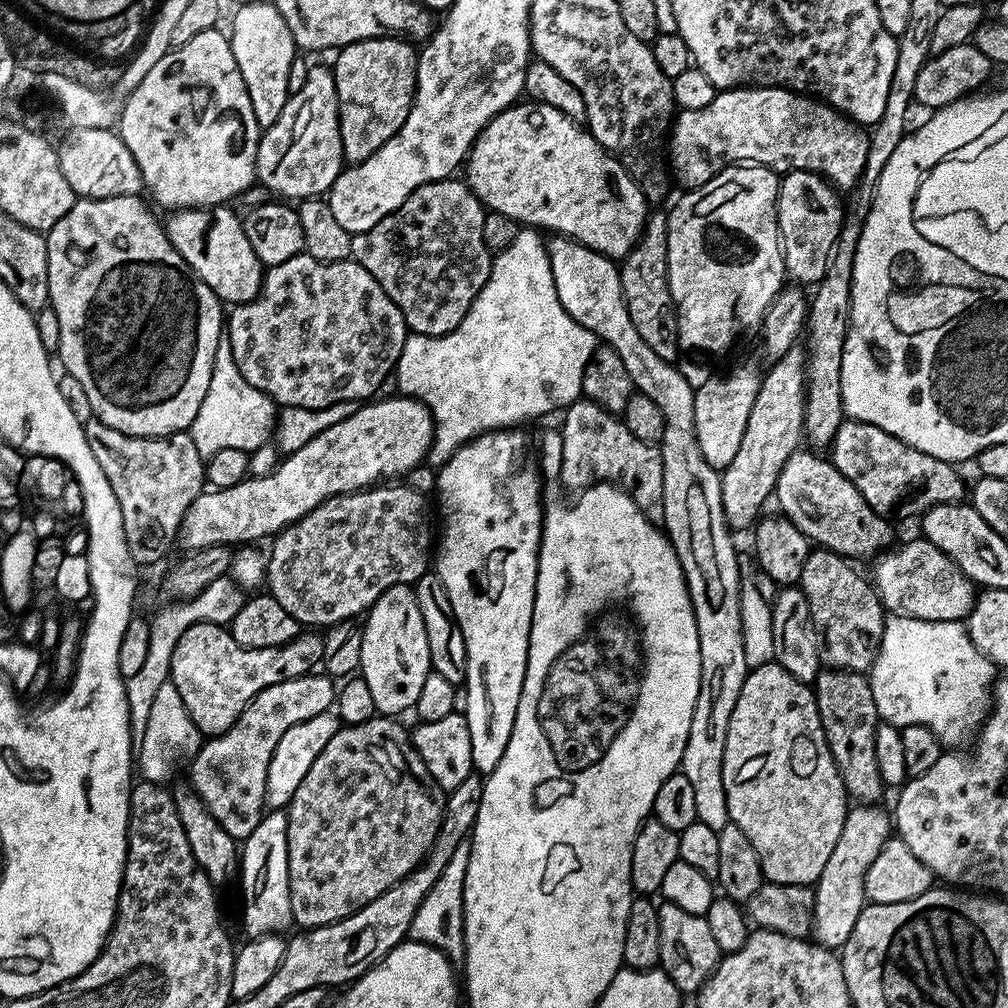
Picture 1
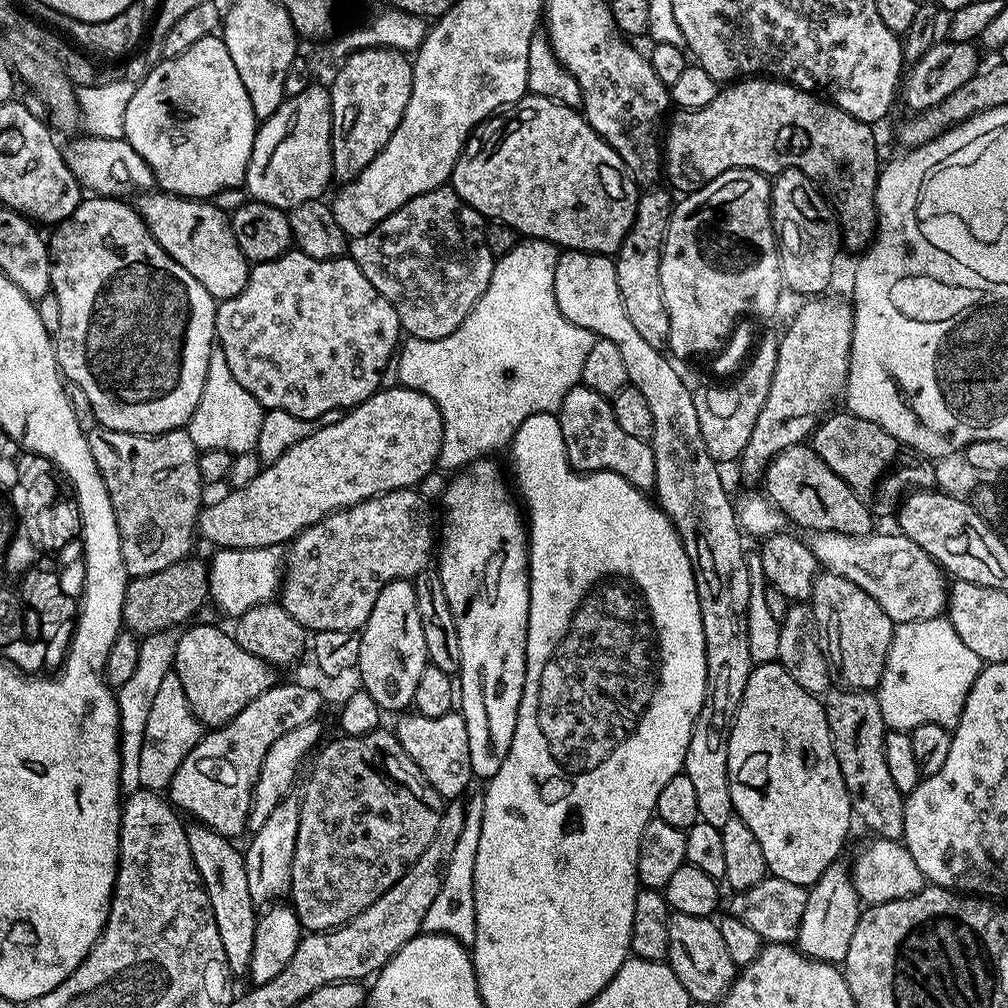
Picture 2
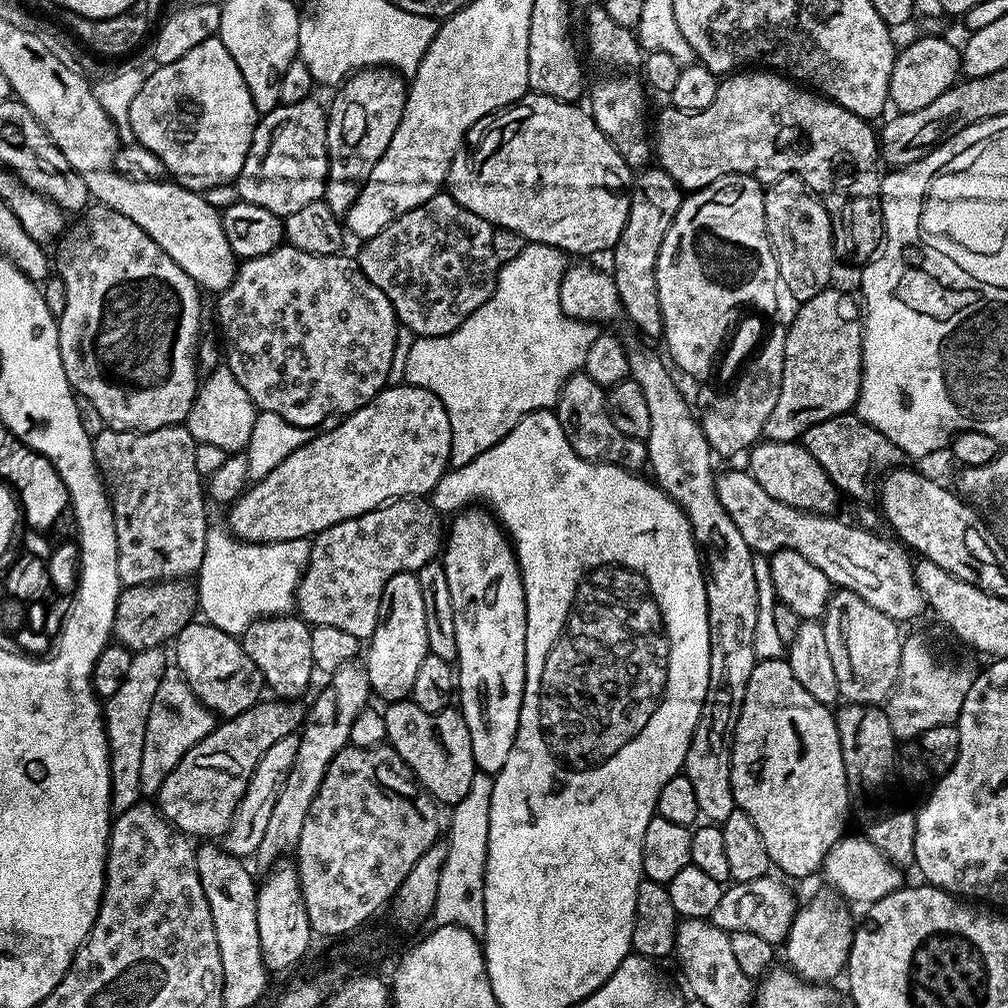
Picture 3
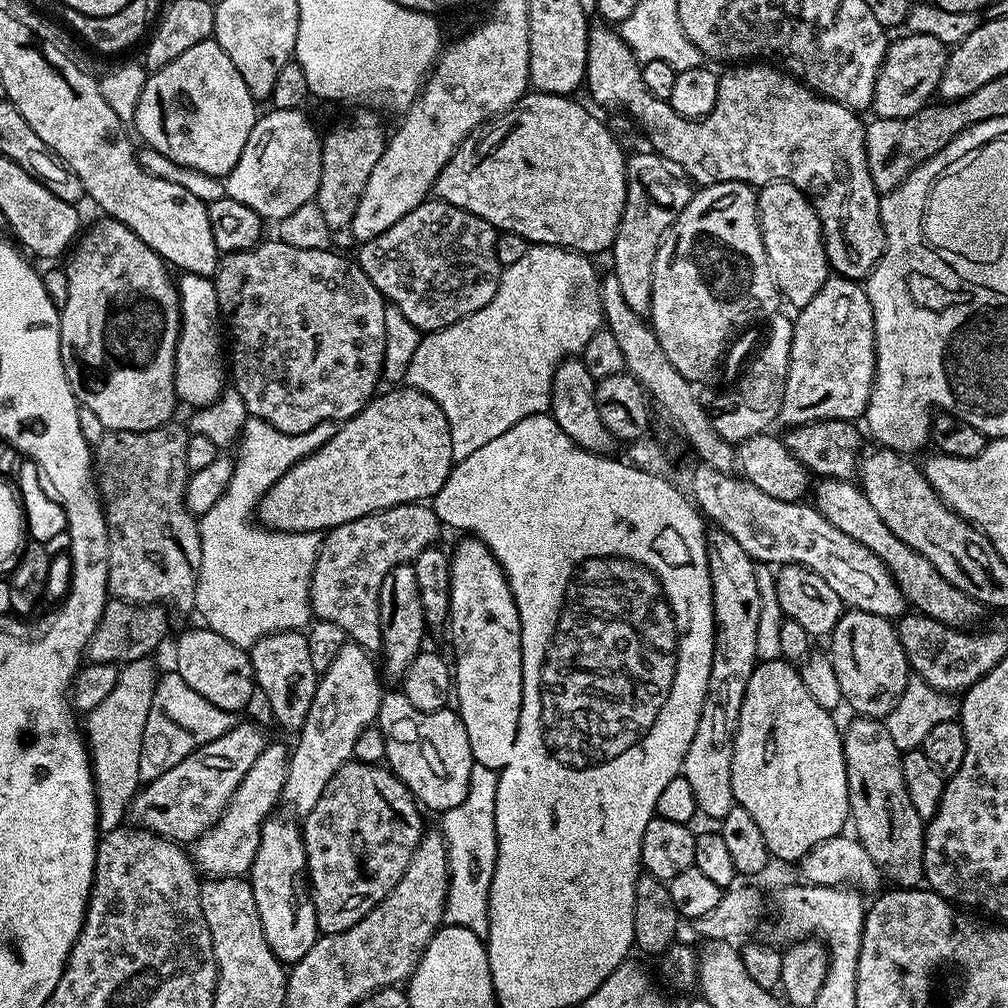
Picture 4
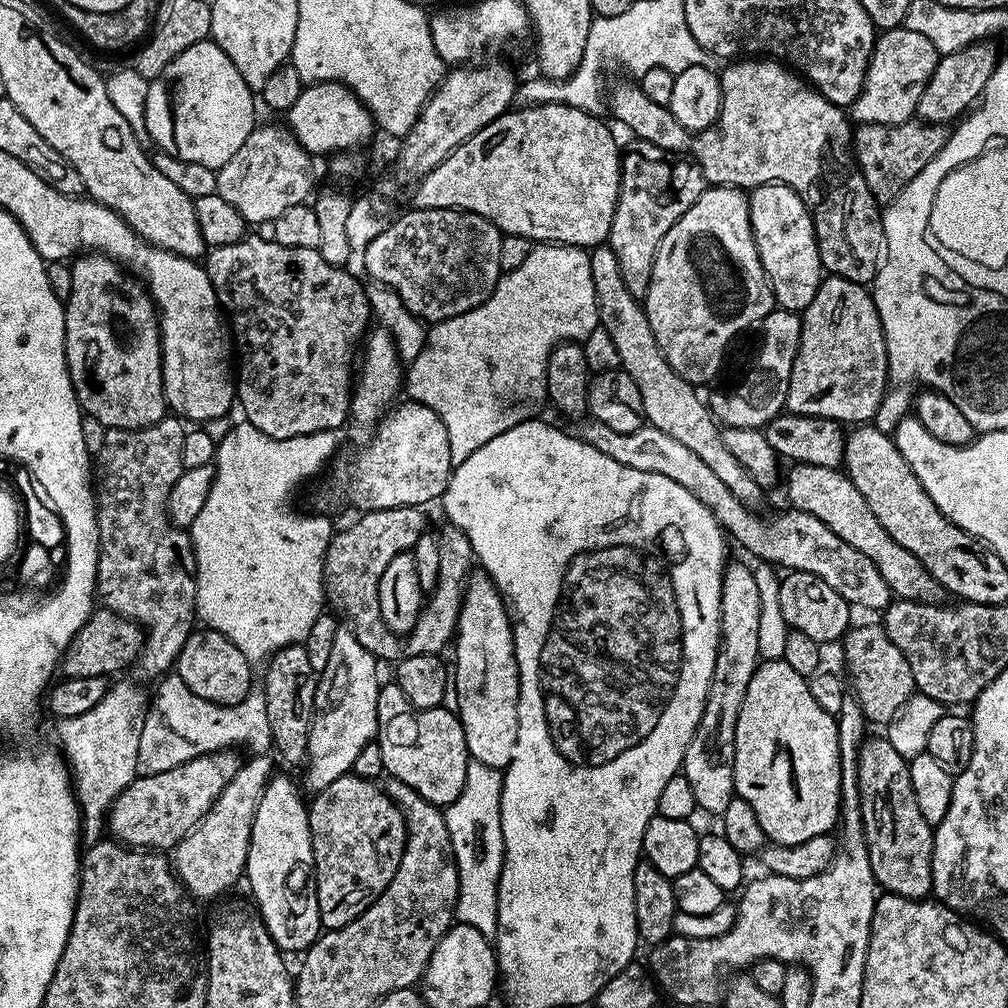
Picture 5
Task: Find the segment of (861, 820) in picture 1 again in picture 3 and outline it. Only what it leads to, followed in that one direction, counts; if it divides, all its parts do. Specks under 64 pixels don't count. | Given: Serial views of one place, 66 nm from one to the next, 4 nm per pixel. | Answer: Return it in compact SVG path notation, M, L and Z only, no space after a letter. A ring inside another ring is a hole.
M831 891L828 892L818 893L805 908L803 905L797 911L782 945L783 963L800 979L814 984L832 982L828 980L845 971L852 945L853 921L848 921L847 914L840 909L841 901Z

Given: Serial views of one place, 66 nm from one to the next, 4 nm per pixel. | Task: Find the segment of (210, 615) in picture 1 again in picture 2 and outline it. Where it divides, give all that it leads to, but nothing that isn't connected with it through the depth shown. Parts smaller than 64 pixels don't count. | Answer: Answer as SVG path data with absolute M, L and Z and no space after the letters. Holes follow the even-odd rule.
M167 628L155 632L140 640L138 666L134 678L126 681L115 693L116 705L120 711L120 791L127 794L136 792L140 786L140 766L142 766L142 738L146 738L146 722L150 719L150 706L154 706L154 697L165 691L168 676L173 675L176 663L176 651L180 641L180 632L176 628Z

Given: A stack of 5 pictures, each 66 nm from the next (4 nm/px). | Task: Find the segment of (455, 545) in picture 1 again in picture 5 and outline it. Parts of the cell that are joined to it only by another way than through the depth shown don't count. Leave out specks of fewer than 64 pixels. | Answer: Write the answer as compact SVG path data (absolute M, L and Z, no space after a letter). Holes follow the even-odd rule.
M483 570L473 571L468 577L456 624L455 648L454 700L456 696L455 707L466 734L469 757L491 768L507 769L518 742L520 671L516 665L509 605Z

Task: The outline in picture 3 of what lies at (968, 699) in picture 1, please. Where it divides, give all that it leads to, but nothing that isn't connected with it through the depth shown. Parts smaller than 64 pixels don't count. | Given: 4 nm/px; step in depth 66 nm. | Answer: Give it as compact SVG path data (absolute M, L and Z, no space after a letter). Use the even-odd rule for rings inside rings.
M912 636L901 646L901 668L896 687L886 701L890 726L897 738L919 738L930 726L955 724L960 718L960 704L970 690L973 673L959 672L948 664L939 664L920 636Z

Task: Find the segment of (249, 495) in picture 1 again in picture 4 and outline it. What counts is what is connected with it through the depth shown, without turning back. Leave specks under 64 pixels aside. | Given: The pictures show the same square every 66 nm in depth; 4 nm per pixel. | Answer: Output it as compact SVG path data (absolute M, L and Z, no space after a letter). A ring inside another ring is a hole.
M401 386L401 388L394 389L393 392L386 393L385 396L383 394L373 396L358 415L352 417L351 420L343 421L337 427L334 438L330 438L330 442L326 442L306 458L295 461L290 466L290 470L286 470L286 474L282 474L282 478L278 478L278 482L274 482L274 486L270 486L268 493L260 499L258 520L263 527L270 528L274 532L315 532L323 534L330 528L337 528L346 522L354 522L364 515L380 512L398 504L415 504L417 502L431 501L438 494L438 490L442 490L446 478L452 472L453 463L450 422L446 422L446 414L442 414L442 406L438 406L438 402L434 402L434 398L430 398L425 392L420 392L416 388Z

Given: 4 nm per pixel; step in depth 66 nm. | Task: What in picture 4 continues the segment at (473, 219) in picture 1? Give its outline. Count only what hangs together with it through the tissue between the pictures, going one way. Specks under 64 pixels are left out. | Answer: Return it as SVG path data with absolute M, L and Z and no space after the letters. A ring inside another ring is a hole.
M429 198L410 210L410 214L398 218L390 230L363 241L359 245L358 263L385 301L398 306L398 310L402 310L406 319L414 322L421 333L437 332L482 310L482 306L494 298L502 271L495 253L497 235L497 229L490 222L478 218L478 214L470 214L439 198Z

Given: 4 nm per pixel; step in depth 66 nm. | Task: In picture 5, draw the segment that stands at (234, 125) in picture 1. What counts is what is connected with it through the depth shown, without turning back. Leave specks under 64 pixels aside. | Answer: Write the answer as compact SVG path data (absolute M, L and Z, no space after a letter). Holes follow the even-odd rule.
M211 39L190 46L190 50L182 50L166 70L148 85L146 94L146 130L150 130L153 145L159 151L168 152L183 162L194 162L215 170L226 166L238 150L242 150L242 142L250 138L253 128L257 127L256 104L253 89L238 74L234 62Z

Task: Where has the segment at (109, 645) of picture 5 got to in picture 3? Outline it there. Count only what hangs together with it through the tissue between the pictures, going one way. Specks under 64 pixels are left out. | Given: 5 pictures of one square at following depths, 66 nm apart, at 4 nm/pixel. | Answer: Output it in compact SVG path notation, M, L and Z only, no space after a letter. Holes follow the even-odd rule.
M191 579L159 580L156 584L127 586L121 591L118 606L114 610L112 634L115 643L132 653L158 648L175 641L176 635L187 624L193 623L198 612L198 588Z

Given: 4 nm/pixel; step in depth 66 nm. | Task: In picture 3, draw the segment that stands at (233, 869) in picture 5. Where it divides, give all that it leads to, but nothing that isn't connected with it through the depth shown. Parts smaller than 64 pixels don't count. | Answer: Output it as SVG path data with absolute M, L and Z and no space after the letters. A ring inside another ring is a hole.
M299 735L278 738L266 754L258 762L250 782L246 786L246 794L236 808L234 818L227 832L222 837L223 851L237 858L255 857L258 846L262 846L262 838L266 835L266 825L270 823L270 813L274 811L274 802L278 802L278 794L282 794L282 786L286 786L286 778L290 778L290 766L294 766L294 757L298 755Z

